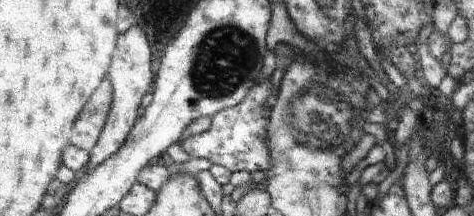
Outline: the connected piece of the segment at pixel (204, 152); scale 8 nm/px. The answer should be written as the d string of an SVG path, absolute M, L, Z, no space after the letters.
M267 77L261 82L257 81L256 85L247 92L245 99L235 107L225 108L213 114L209 130L180 142L189 158L209 159L213 164L225 166L231 173L268 170L271 162L266 127L272 107L263 109L263 105L271 97L270 79L271 77Z

